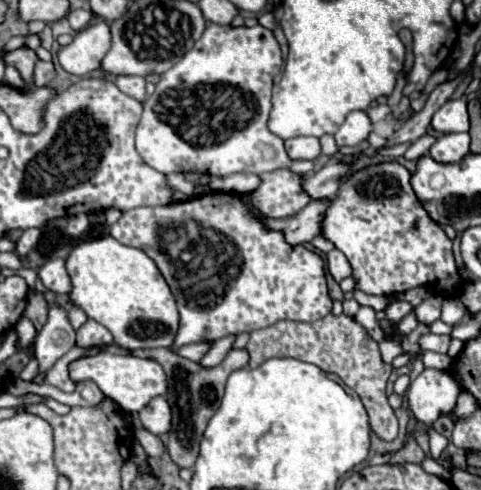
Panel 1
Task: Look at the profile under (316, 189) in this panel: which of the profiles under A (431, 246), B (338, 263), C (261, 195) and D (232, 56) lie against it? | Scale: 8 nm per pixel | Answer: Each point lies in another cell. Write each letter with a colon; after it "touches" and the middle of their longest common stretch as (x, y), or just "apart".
A: touches (338, 189)
B: apart
C: touches (304, 191)
D: touches (308, 173)

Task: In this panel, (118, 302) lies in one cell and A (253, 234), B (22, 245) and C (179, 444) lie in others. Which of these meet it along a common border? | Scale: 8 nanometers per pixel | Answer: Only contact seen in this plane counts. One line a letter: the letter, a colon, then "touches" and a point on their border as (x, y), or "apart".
A: touches (161, 275)
B: apart
C: touches (151, 348)

